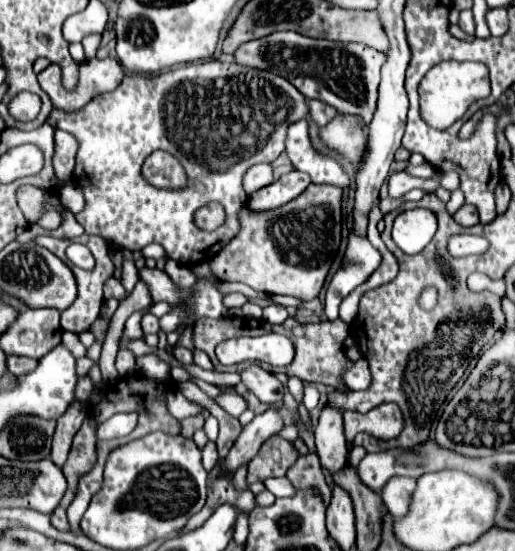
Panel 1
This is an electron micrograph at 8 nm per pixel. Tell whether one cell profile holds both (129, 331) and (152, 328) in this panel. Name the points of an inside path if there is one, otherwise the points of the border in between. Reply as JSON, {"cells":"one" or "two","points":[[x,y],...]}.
{"cells":"two","points":[[144,312],[140,324],[145,335]]}

